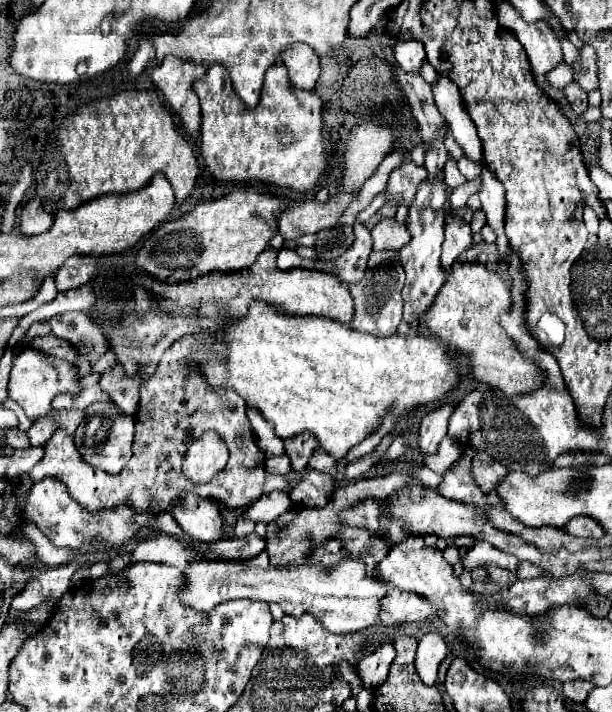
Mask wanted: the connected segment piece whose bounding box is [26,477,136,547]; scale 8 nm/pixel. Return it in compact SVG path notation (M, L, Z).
M44 477L42 481L34 483L28 493L26 517L34 521L36 527L56 547L82 547L86 539L102 539L104 545L122 545L126 539L132 537L132 533L136 533L136 527L130 521L132 509L108 509L100 513L88 513L68 495L64 483L56 481L56 477Z

